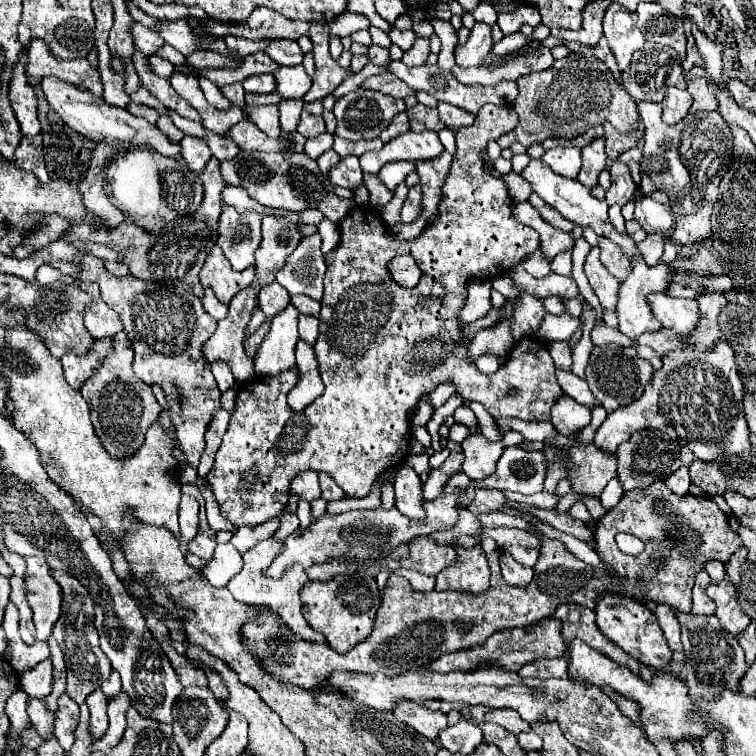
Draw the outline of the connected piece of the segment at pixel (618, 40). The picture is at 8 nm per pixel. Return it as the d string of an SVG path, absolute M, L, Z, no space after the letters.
M611 4L605 12L603 20L603 32L609 40L609 46L617 58L619 70L625 70L631 62L631 56L635 50L639 50L645 42L643 34L635 26L635 14L627 12L619 4Z

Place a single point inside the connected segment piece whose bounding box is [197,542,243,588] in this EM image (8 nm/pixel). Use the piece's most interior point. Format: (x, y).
(226, 563)

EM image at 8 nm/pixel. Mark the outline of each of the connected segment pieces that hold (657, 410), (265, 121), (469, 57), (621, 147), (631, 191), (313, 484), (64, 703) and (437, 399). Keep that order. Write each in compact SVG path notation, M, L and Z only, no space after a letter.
M719 340L711 350L699 352L683 346L663 356L663 366L653 372L651 384L633 404L621 406L607 416L595 434L595 444L605 452L629 440L631 432L655 428L679 444L687 446L695 458L713 462L723 452L739 454L749 446L749 426L743 414L743 382L737 372L735 352L727 340Z
M247 106L247 114L255 122L255 126L271 138L287 138L301 145L306 142L306 138L298 132L287 133L281 130L277 106L257 106L257 108Z
M475 24L467 44L457 44L455 62L459 66L481 66L481 60L491 52L491 28L487 24Z
M607 124L603 128L605 128L605 152L611 158L621 156L629 148L635 148L639 144L639 140L643 138L643 130L633 132L633 134L619 134L611 124Z
M613 162L613 166L609 168L611 172L611 188L607 190L607 204L613 206L613 204L619 204L619 206L625 206L627 202L635 200L635 192L639 190L637 184L633 182L631 174L629 174L629 168L627 164L621 164L621 162Z
M313 470L301 472L295 476L295 480L291 480L291 488L289 488L291 496L299 496L307 502L321 498L321 488L319 488L319 478Z
M61 694L59 696L59 708L55 712L55 736L57 740L61 742L61 746L65 748L65 752L71 750L73 746L73 740L75 740L75 726L79 722L79 706L67 696L67 694Z
M439 384L431 394L429 394L429 400L431 400L431 404L435 406L435 408L439 408L449 396L453 396L455 394L455 384Z

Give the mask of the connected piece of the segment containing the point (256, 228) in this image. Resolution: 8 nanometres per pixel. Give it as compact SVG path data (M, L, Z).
M225 206L219 216L217 244L235 270L245 270L255 264L255 250L261 244L261 214L239 214L233 206Z

